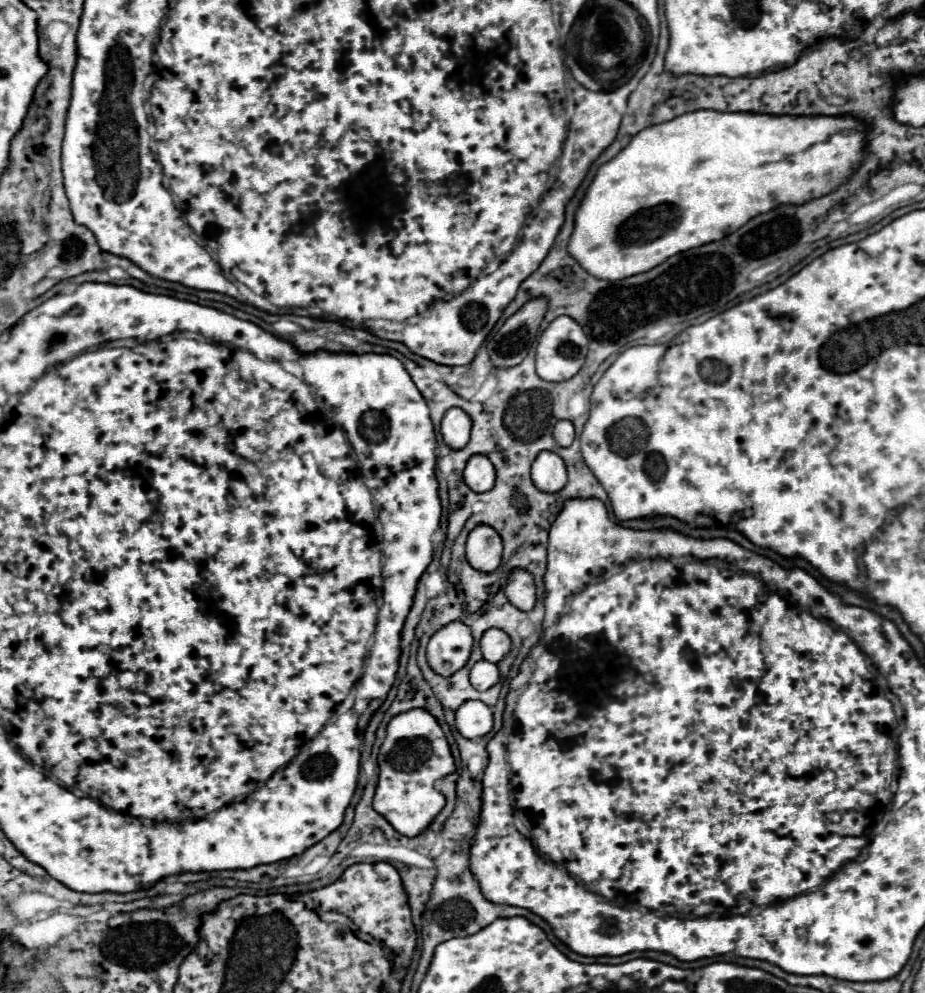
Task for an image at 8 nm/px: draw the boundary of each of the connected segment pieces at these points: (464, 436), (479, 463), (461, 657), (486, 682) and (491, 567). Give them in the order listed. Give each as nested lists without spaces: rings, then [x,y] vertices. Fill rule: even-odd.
[[[450,408],[444,418],[442,418],[442,426],[440,426],[440,434],[444,438],[444,442],[452,448],[464,448],[470,440],[470,428],[472,428],[472,420],[470,416],[460,410],[460,408]]]
[[[482,454],[472,456],[464,468],[464,482],[474,492],[488,492],[496,482],[496,470],[492,462]]]
[[[450,622],[432,634],[426,646],[426,658],[430,668],[440,676],[450,676],[458,672],[472,650],[472,634],[470,628],[462,622]]]
[[[480,660],[470,670],[470,684],[476,690],[488,690],[498,682],[498,666],[486,660]]]
[[[478,524],[466,540],[466,558],[480,572],[494,572],[502,558],[502,538],[486,524]]]

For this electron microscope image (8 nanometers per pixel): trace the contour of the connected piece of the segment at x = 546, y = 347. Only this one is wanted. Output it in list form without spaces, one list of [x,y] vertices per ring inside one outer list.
[[[570,316],[554,318],[548,328],[542,332],[536,346],[536,374],[548,382],[564,382],[570,380],[584,364],[588,352],[588,338],[584,330]]]

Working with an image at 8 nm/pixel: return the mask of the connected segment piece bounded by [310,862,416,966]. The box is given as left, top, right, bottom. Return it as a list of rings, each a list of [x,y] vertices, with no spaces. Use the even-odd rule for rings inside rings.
[[[388,862],[352,864],[334,884],[310,892],[310,898],[318,904],[318,910],[336,910],[348,916],[360,928],[360,932],[366,932],[372,938],[380,940],[386,948],[390,948],[396,954],[396,958],[402,958],[402,962],[406,962],[408,966],[416,944],[416,932],[412,926],[408,900],[404,890],[398,886],[400,884],[398,878],[400,876],[396,868],[390,866]],[[386,934],[388,934],[388,944],[386,944]]]

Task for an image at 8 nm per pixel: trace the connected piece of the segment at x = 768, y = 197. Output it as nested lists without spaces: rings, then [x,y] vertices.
[[[696,110],[682,116],[676,116],[668,122],[654,124],[650,128],[640,130],[626,148],[622,148],[612,160],[598,166],[594,180],[586,188],[586,194],[574,214],[574,232],[568,242],[568,252],[574,260],[592,276],[602,280],[624,280],[634,274],[642,274],[652,270],[654,266],[662,264],[666,258],[708,244],[722,240],[724,236],[736,232],[744,226],[750,218],[764,214],[778,204],[804,204],[808,200],[820,198],[832,190],[836,190],[842,182],[846,182],[852,172],[862,164],[864,158],[864,126],[852,116],[766,116],[766,114],[750,114],[750,112],[716,112],[716,110]]]

